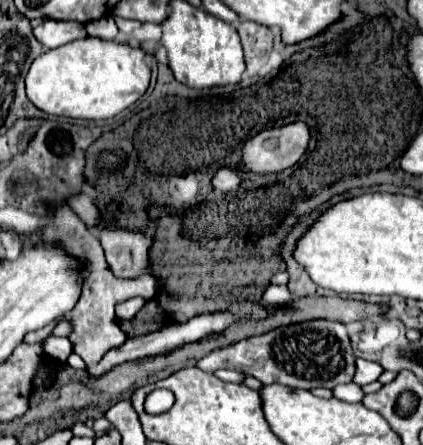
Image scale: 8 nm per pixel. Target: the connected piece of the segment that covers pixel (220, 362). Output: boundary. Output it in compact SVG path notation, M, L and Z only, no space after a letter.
M311 320L303 324L275 328L273 332L251 336L227 348L219 348L203 356L197 366L203 372L215 372L219 368L241 370L259 378L263 384L283 384L289 388L311 390L317 386L335 388L353 380L355 374L355 356L351 352L351 340L347 336L345 324L331 320Z

